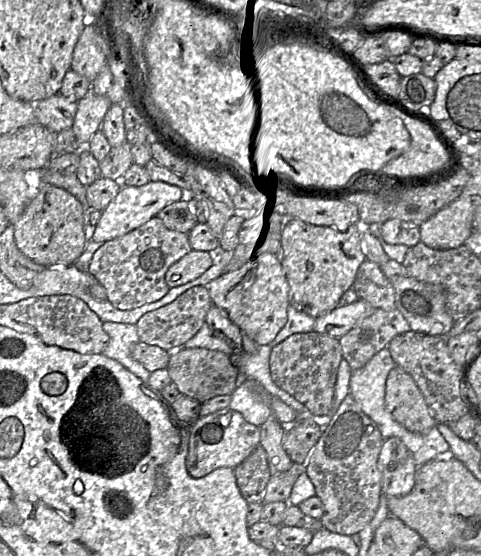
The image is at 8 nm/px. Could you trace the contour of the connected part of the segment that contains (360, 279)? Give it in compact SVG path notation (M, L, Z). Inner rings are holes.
M365 259L358 268L352 287L358 298L373 308L385 311L396 309L395 290L380 265Z

